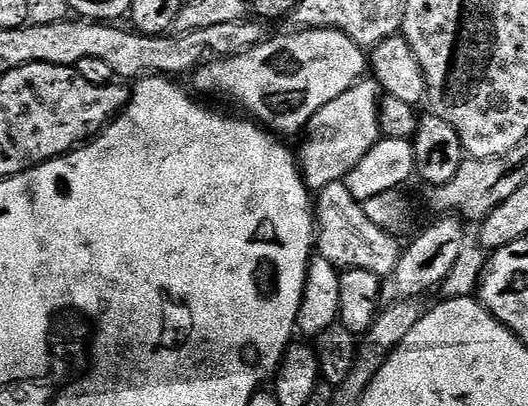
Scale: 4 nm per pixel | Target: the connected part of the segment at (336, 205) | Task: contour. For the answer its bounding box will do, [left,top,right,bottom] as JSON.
[316,181,403,276]

